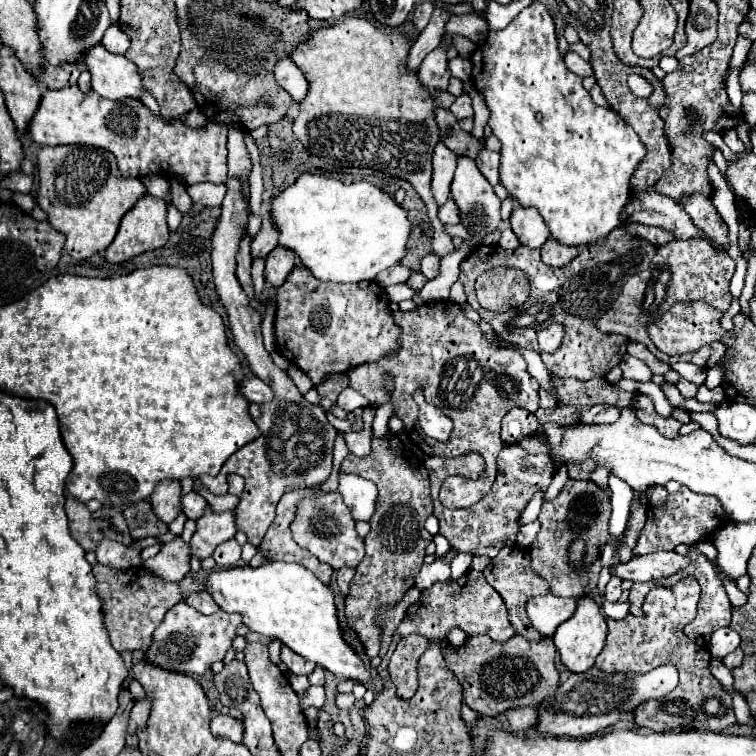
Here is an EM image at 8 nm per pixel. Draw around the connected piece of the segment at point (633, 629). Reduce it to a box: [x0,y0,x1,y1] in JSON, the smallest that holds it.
[596,576,736,732]

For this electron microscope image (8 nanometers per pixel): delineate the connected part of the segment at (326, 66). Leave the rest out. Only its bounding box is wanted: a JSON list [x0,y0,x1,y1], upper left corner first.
[292,16,454,256]

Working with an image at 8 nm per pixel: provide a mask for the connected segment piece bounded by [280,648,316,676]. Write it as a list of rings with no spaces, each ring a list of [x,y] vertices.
[[[282,648],[282,650],[280,650],[280,660],[282,660],[282,662],[288,666],[288,670],[294,672],[294,674],[304,674],[304,676],[308,676],[308,674],[316,668],[316,664],[304,660],[302,656],[296,656],[296,652],[292,652],[290,648]]]

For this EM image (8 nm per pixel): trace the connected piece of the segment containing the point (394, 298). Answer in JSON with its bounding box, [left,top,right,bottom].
[384,283,416,303]

